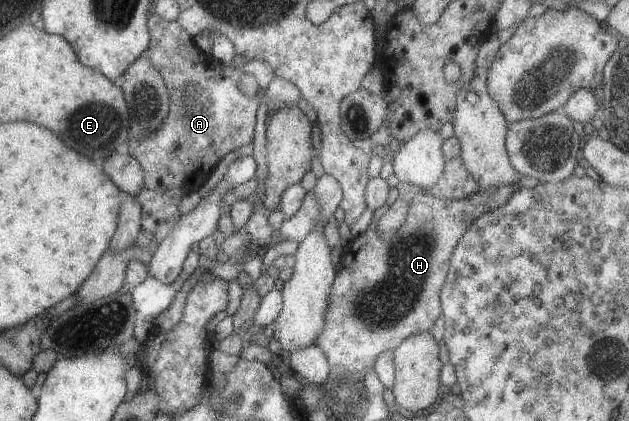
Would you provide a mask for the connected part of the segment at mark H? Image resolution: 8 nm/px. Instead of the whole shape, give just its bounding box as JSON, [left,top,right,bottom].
[313,182,519,405]

